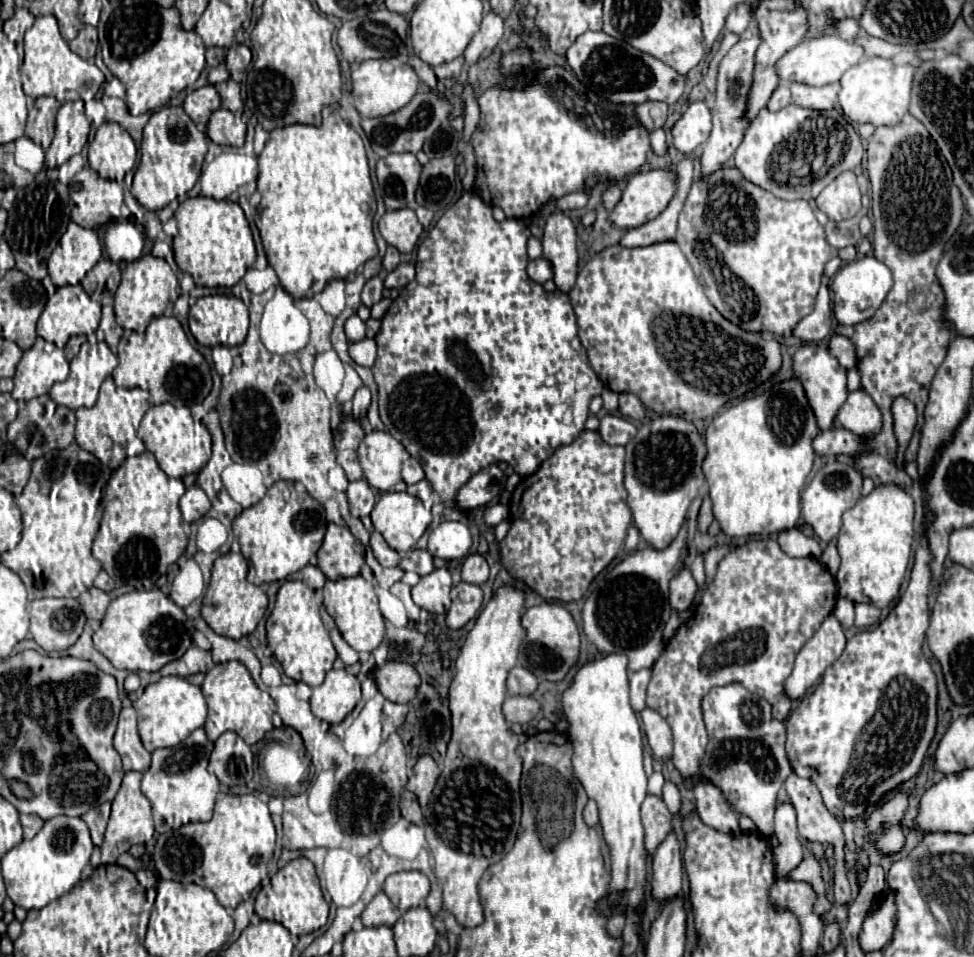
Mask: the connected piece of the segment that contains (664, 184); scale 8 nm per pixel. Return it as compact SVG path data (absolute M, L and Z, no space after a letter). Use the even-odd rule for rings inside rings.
M656 169L656 171L646 171L646 173L636 173L630 177L626 183L626 189L622 191L622 199L616 203L616 207L610 211L610 221L618 229L634 229L640 227L652 219L656 219L670 203L672 195L676 189L676 175L672 171Z

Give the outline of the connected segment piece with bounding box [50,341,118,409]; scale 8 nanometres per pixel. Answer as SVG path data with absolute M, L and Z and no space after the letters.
M86 341L80 349L80 353L72 359L70 363L70 375L66 381L62 383L56 383L52 389L50 389L50 397L58 403L58 405L64 405L68 409L80 409L80 407L92 407L98 399L98 389L102 385L102 381L112 375L112 371L116 369L118 365L118 359L116 355L110 351L110 347L104 343L104 341L96 341L96 343L90 343Z

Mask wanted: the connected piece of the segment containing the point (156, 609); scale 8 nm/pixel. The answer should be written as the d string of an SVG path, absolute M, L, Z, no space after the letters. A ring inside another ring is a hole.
M160 589L130 591L112 599L100 629L94 633L94 647L116 669L160 671L192 647L194 633L194 621Z

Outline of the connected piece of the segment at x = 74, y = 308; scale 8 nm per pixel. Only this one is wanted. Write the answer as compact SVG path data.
M68 285L68 287L58 287L56 293L48 299L38 319L38 335L46 341L56 343L60 349L64 349L70 337L90 335L98 329L98 323L100 323L100 303L92 301L80 285L74 285L74 287Z

